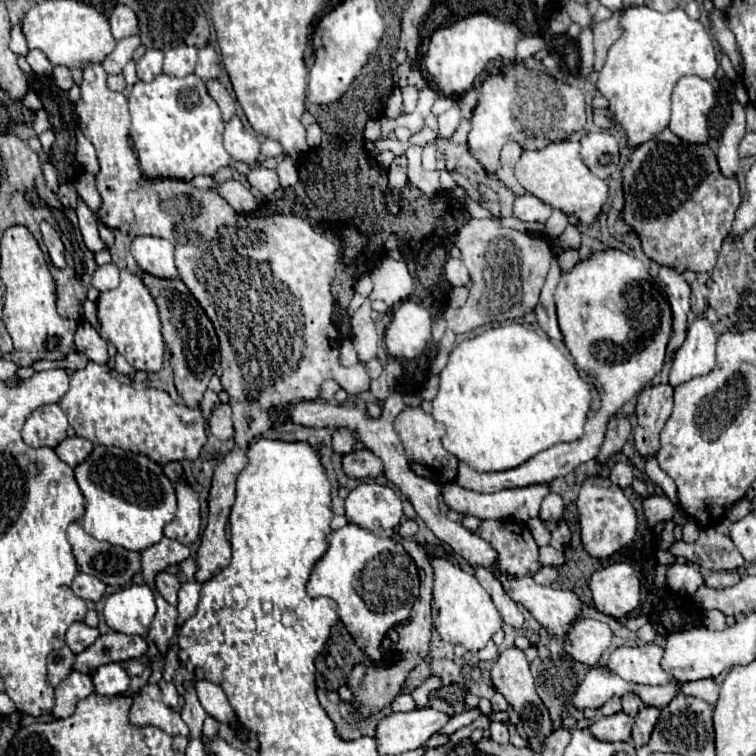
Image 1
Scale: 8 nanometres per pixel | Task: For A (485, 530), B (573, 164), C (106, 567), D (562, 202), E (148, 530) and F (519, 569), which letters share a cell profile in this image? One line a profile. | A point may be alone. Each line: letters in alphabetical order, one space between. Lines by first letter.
A F
B D
C
E

